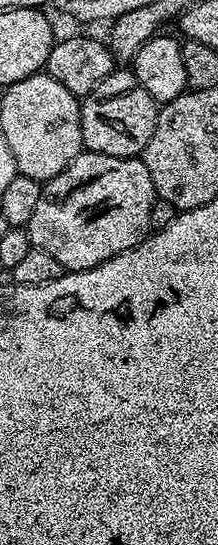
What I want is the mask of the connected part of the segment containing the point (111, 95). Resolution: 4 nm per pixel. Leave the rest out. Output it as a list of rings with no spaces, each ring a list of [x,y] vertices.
[[[117,68],[112,74],[99,84],[81,102],[81,141],[86,151],[94,154],[106,154],[116,158],[136,158],[144,155],[147,148],[147,140],[151,140],[151,132],[155,132],[155,120],[159,103],[139,84],[139,80],[133,74],[132,69]]]

